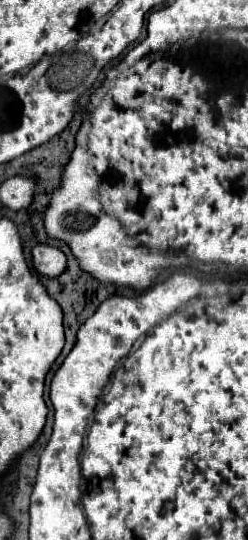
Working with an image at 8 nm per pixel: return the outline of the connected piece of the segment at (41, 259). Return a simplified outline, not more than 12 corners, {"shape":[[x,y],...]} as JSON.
{"shape":[[38,244],[32,264],[40,276],[56,278],[66,256],[56,246]]}

